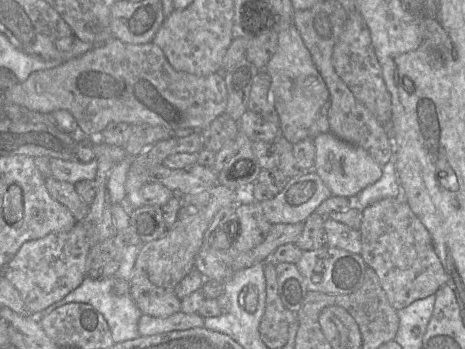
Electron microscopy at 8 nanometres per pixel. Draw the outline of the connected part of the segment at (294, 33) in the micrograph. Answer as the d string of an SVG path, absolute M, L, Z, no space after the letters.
M276 17L273 29L278 34L278 46L264 70L271 78L271 97L280 120L280 135L294 145L330 131L327 117L330 96L292 19Z

